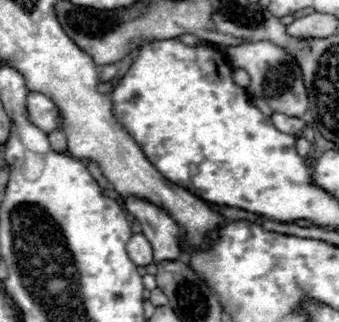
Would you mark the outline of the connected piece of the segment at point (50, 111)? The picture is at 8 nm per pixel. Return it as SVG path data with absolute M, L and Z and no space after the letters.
M28 93L26 111L28 111L28 121L46 133L60 127L56 105L42 93Z

